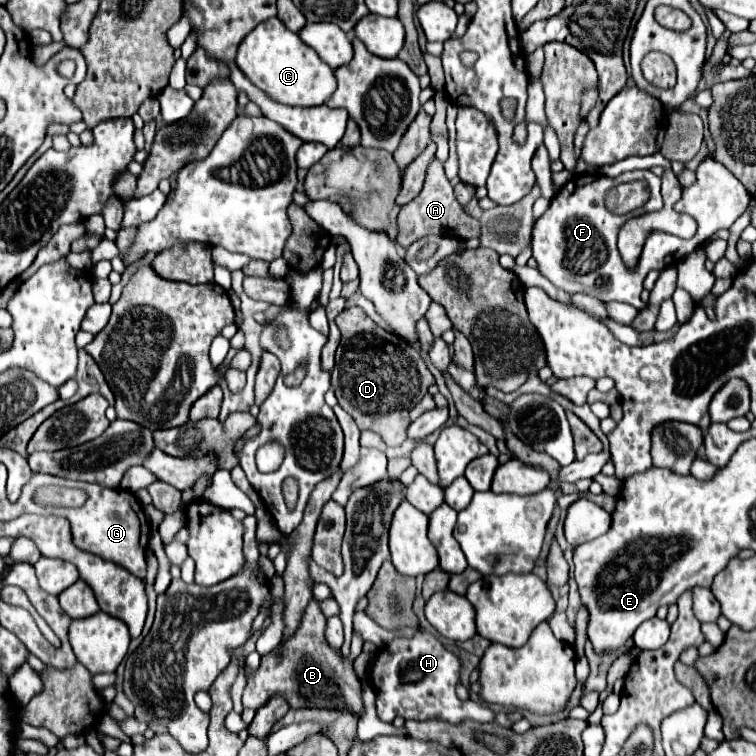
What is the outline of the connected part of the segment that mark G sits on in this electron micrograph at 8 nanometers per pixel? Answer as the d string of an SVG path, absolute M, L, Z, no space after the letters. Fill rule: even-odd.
M32 474L32 478L24 484L24 490L18 498L18 504L24 508L24 512L36 512L36 514L52 514L52 516L64 516L70 522L72 542L90 554L96 554L104 560L110 560L122 568L126 568L136 578L146 578L146 546L148 546L148 526L144 526L144 514L140 504L130 492L124 490L112 490L104 488L100 484L90 482L76 482L76 480L64 480L60 476L48 476L48 474ZM56 484L56 486L68 486L68 488L82 488L88 494L88 500L80 508L42 508L32 502L32 494L38 486Z

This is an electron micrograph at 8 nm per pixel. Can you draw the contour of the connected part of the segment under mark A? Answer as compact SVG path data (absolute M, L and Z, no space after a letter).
M434 156L428 164L426 170L426 182L422 192L418 194L418 198L414 198L412 202L408 202L406 206L400 208L398 214L398 244L408 248L412 242L420 240L422 236L428 234L444 234L448 232L448 236L452 238L462 238L462 240L470 240L480 236L480 222L476 222L476 218L472 218L470 214L464 212L464 208L458 204L454 190L450 186L450 182L444 176L444 168L440 164L440 160Z

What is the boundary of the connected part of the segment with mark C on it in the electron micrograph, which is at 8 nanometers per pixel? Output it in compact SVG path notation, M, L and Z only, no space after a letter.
M278 18L258 24L238 46L236 64L242 74L274 102L288 106L320 106L336 90L334 70L306 46L298 34L290 32Z

